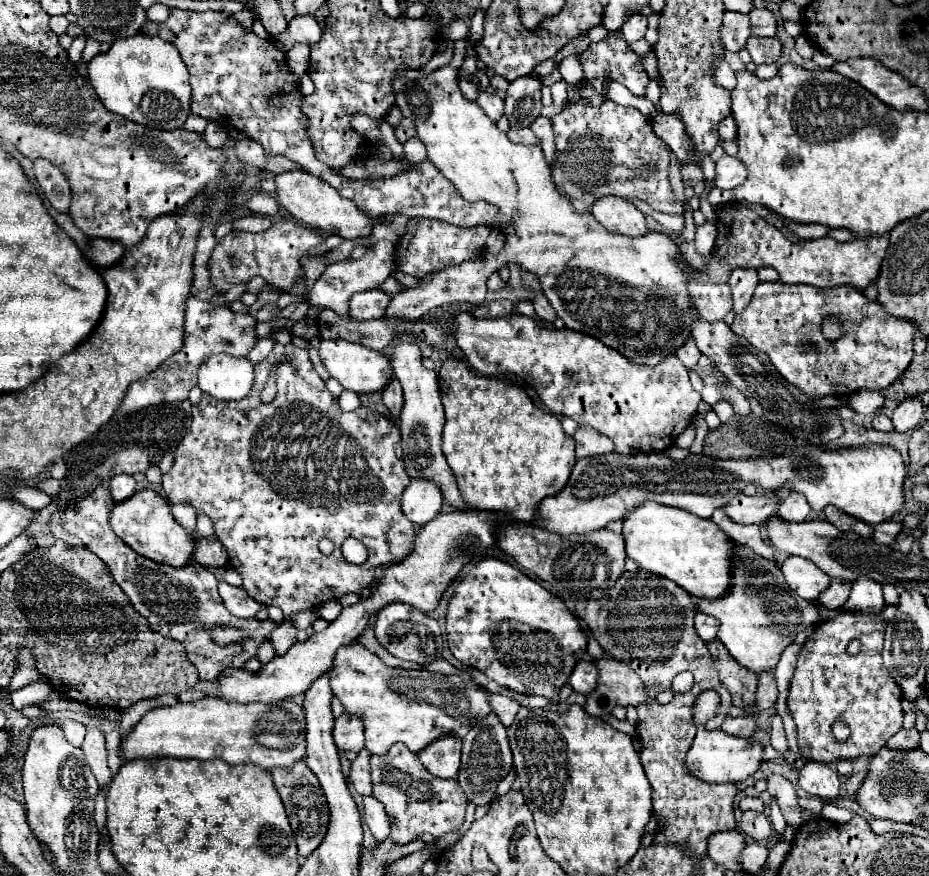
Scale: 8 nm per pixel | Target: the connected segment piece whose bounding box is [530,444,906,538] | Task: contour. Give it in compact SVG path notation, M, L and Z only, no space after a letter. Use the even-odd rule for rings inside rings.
M880 444L838 450L796 450L796 454L784 454L784 458L774 460L718 460L704 454L690 454L686 460L672 460L660 452L634 456L606 454L580 458L562 492L546 496L538 504L536 516L530 524L564 538L568 534L588 534L604 528L612 520L622 520L632 506L638 506L644 500L682 508L700 518L710 518L716 508L728 504L738 492L742 492L746 482L756 482L764 490L774 490L788 482L796 492L802 492L808 498L808 504L814 510L832 504L874 526L892 520L904 508L904 480L906 466L900 454L894 448Z

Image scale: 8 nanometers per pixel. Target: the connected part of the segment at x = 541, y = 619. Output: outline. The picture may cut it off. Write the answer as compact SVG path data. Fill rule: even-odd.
M498 558L480 560L456 586L446 614L448 646L464 666L474 666L500 686L556 700L572 666L584 656L586 634L566 604L518 568Z

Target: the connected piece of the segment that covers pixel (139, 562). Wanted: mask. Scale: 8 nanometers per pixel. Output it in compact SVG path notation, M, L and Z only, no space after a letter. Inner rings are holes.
M104 480L98 490L94 490L88 498L76 502L62 514L62 524L70 534L78 536L90 552L104 560L114 580L130 598L132 606L148 620L154 632L184 644L186 654L196 666L200 680L214 680L224 668L242 668L256 654L258 646L272 633L277 624L271 619L260 621L256 618L236 618L234 614L230 614L218 594L218 580L214 578L210 568L204 568L196 562L186 564L182 568L172 568L168 564L150 562L136 554L130 546L120 542L120 538L116 538L114 530L108 526L110 510L110 480ZM218 626L236 628L244 632L246 638L228 646L220 646L212 640L212 630Z

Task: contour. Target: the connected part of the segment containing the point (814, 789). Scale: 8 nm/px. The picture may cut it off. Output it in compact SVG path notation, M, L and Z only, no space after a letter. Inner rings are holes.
M806 760L800 776L798 776L798 786L808 792L810 796L820 796L820 798L838 798L840 794L840 778L838 772L832 770L824 762L816 760Z

